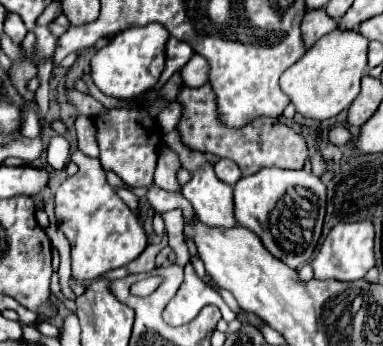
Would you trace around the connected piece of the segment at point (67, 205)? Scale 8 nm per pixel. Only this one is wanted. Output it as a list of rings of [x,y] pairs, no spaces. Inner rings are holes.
[[[80,149],[72,153],[72,161],[78,165],[78,173],[68,177],[56,191],[56,219],[72,245],[72,277],[92,281],[110,269],[134,261],[148,241],[136,215],[118,197],[116,189],[108,185],[100,161],[80,153]]]

